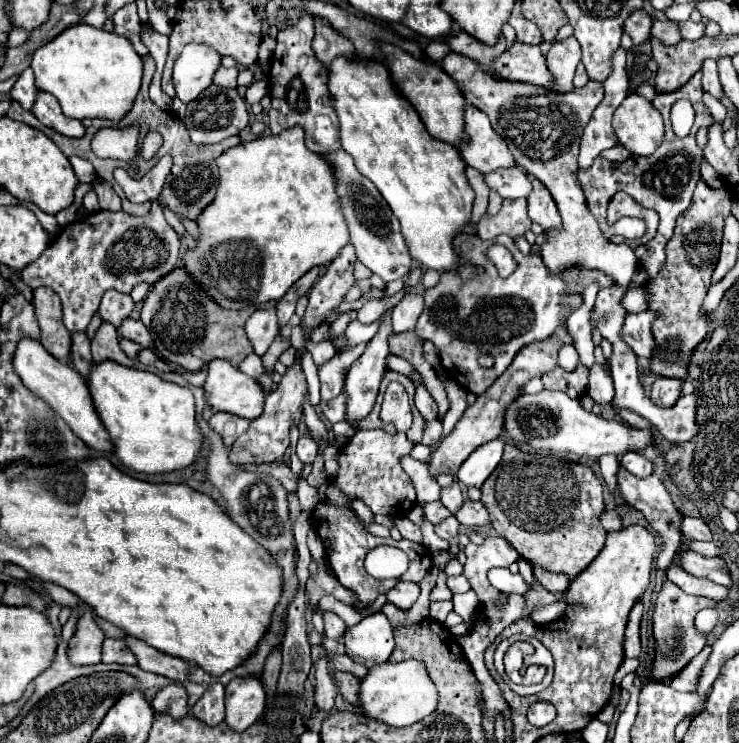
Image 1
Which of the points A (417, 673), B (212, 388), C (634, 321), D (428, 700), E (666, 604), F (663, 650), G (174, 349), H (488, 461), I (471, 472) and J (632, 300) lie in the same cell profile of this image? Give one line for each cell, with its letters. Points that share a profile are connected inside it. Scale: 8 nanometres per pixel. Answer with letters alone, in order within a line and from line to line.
A D
B
C
E F
G
H I
J

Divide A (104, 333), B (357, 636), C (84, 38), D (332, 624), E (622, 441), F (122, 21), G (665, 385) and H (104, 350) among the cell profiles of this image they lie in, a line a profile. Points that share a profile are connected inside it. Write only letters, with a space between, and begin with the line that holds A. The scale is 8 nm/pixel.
A H
B
C
D
E
F
G

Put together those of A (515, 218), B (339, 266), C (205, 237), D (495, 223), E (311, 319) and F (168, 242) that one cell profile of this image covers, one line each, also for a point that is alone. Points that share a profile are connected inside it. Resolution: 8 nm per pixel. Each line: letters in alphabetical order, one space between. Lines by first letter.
A D
B E
C
F

